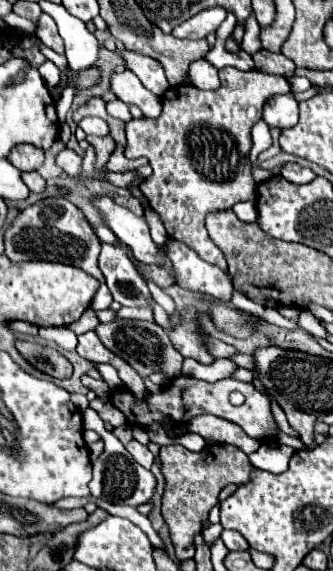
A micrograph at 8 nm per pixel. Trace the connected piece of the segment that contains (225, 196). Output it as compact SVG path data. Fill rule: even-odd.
M225 68L225 72L223 70L219 72L219 78L221 78L221 88L217 92L207 92L185 84L169 88L161 100L163 104L161 118L141 118L141 120L129 120L125 124L125 132L127 132L125 156L149 160L153 174L141 182L139 190L147 196L149 206L159 214L169 238L187 244L203 260L215 266L223 266L225 258L223 252L217 250L217 246L211 242L207 234L205 216L213 210L227 210L237 202L257 198L255 192L257 184L251 176L251 162L249 162L251 126L261 118L261 110L267 98L291 90L283 76L273 76L259 70L241 72L237 68Z

